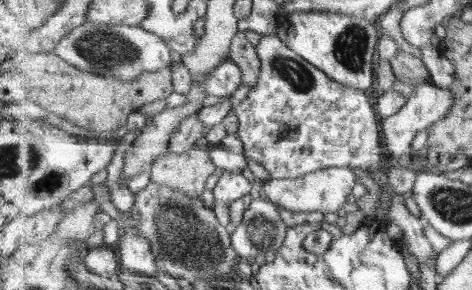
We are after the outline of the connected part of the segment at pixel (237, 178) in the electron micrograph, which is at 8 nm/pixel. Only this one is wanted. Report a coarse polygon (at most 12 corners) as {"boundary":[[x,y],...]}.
{"boundary":[[225,171],[214,187],[213,210],[225,226],[231,204],[253,185],[240,172]]}

